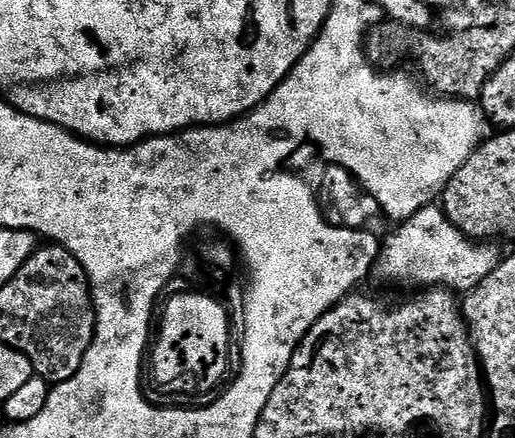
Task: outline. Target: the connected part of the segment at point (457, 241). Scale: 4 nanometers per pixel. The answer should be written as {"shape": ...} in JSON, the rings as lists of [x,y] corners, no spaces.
{"shape":[[[430,206],[419,210],[415,217],[417,224],[417,252],[404,256],[397,244],[382,243],[381,252],[377,255],[375,276],[381,280],[394,280],[397,284],[417,284],[425,290],[444,286],[457,294],[468,294],[477,287],[477,283],[499,263],[499,255],[492,248],[492,243],[478,242],[464,236],[462,232],[445,216],[444,208]]]}

